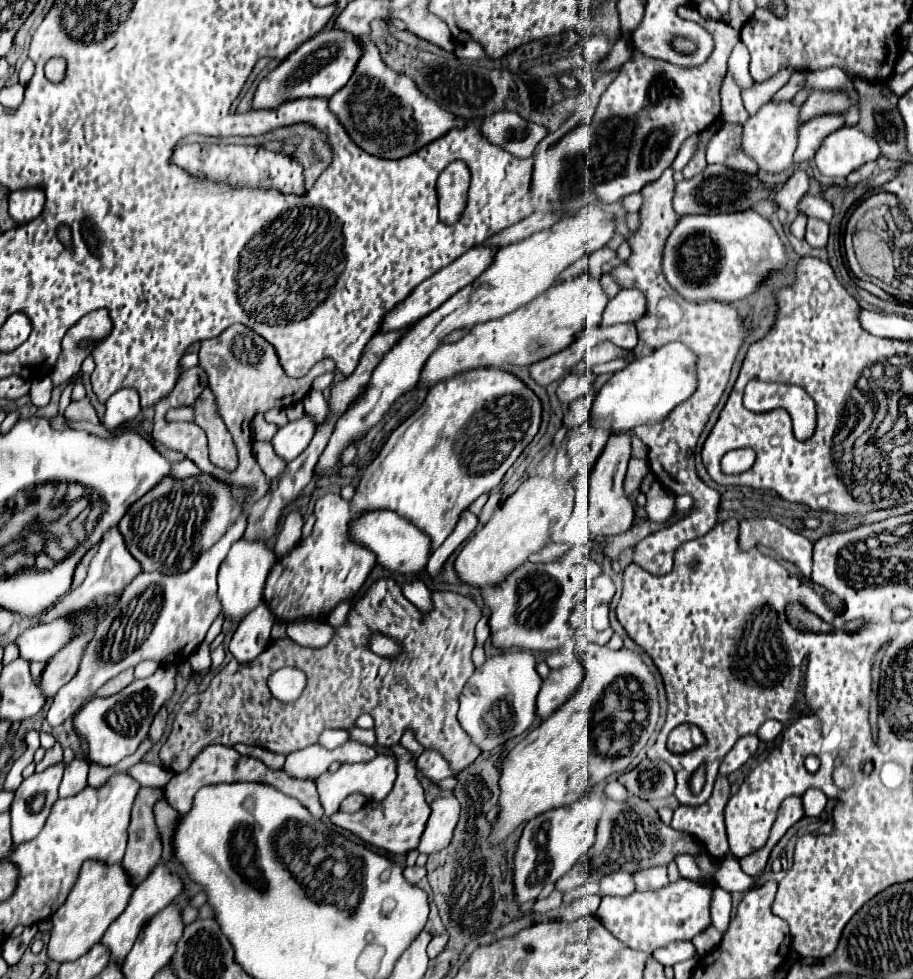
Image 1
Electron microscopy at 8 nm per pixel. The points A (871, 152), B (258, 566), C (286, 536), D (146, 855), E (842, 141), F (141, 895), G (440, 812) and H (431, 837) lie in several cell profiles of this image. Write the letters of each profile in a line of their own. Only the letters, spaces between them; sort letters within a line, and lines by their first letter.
A E
B
C
D
F
G H

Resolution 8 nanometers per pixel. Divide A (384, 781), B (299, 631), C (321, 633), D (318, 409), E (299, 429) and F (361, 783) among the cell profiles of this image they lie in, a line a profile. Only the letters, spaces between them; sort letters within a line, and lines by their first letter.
A F
B C
D
E

